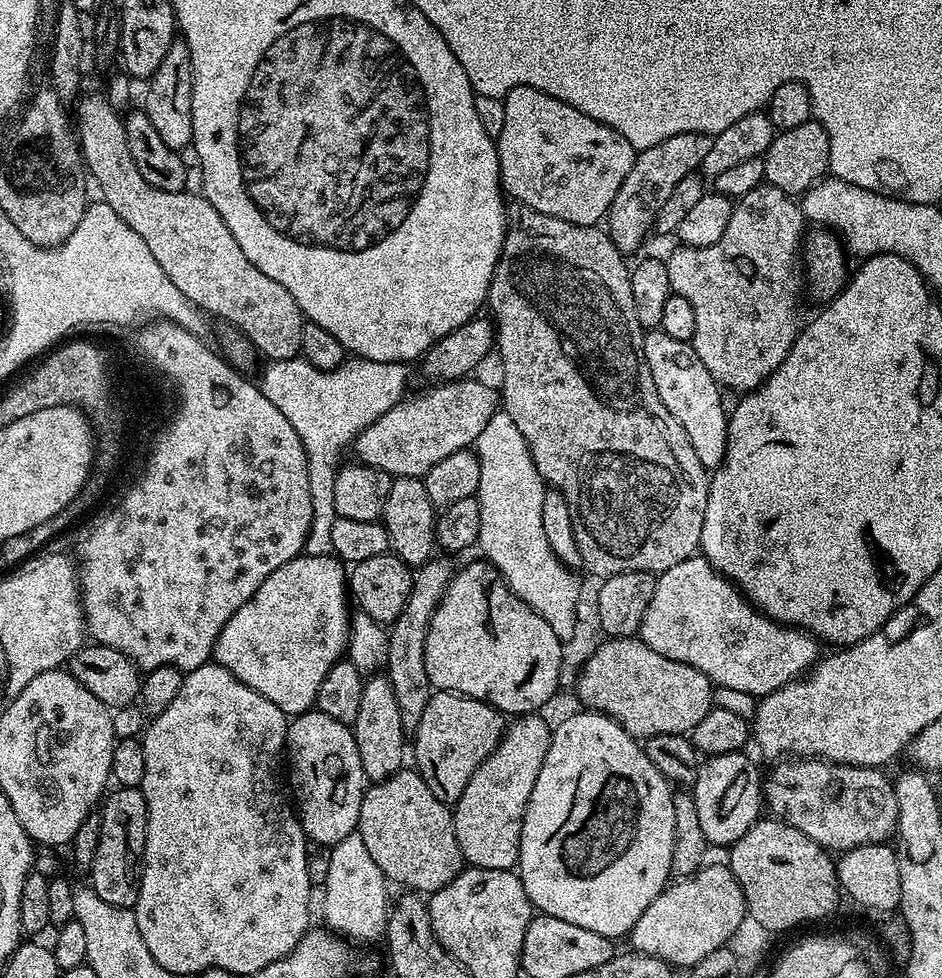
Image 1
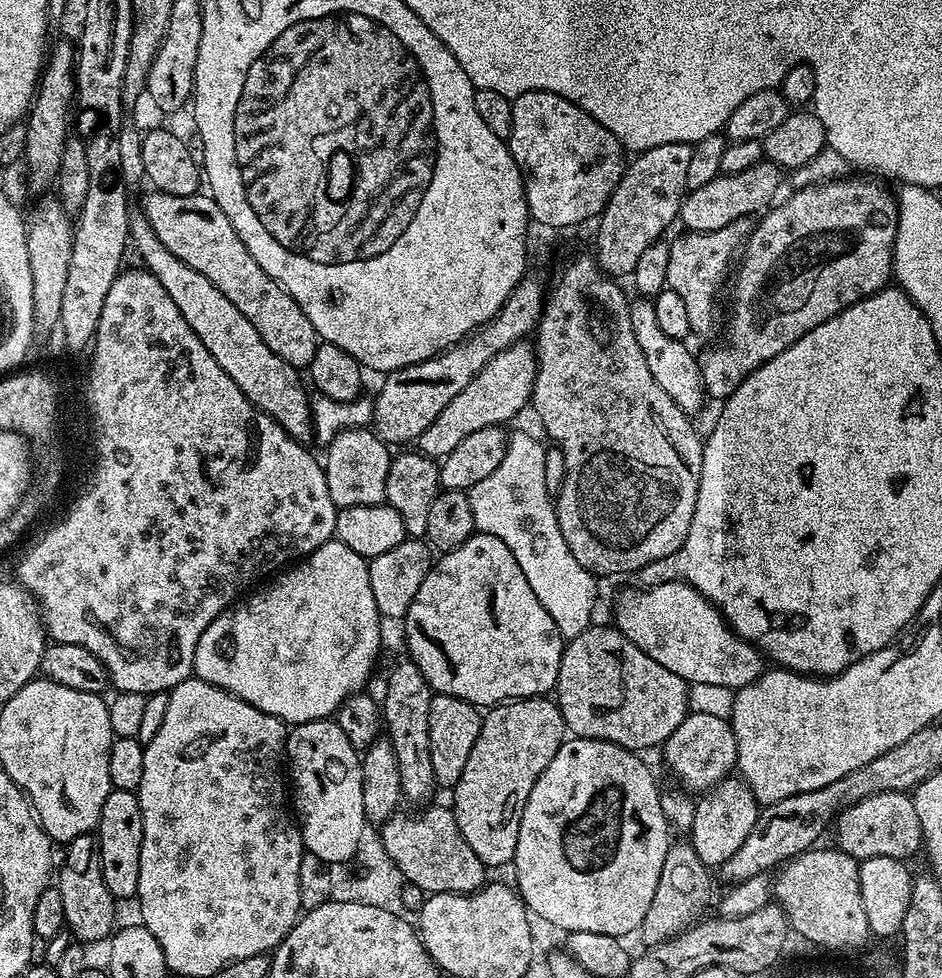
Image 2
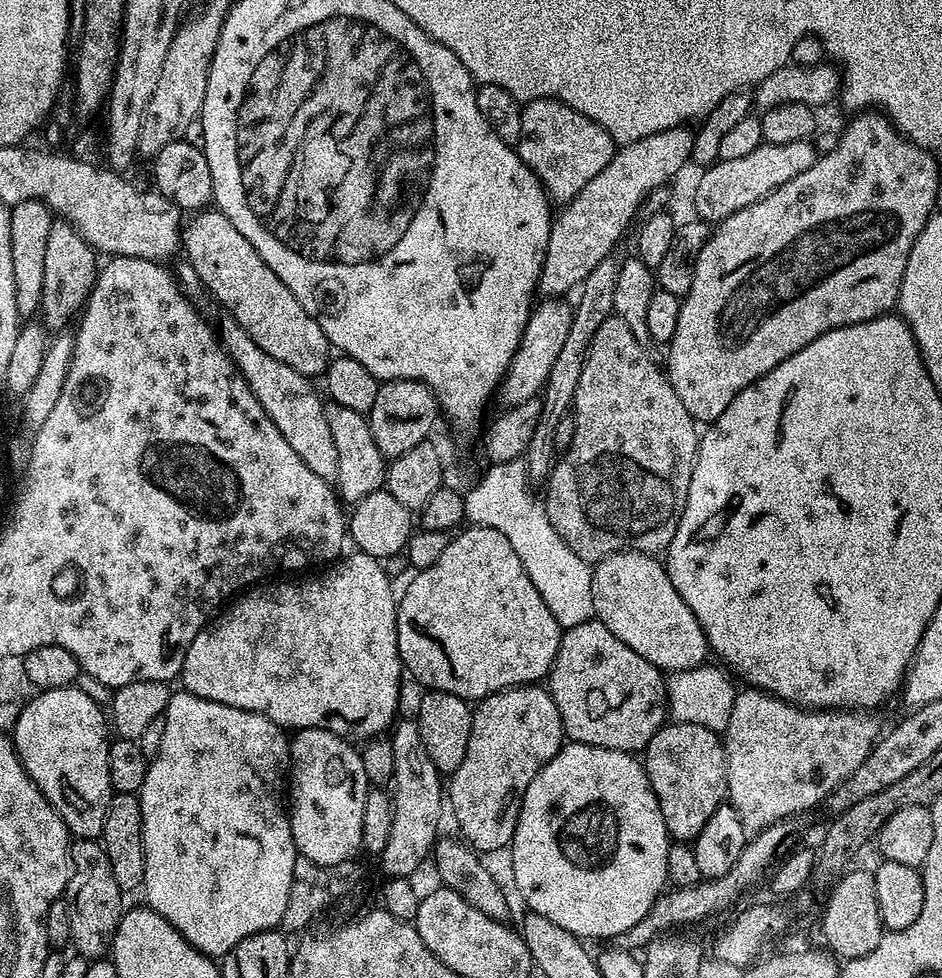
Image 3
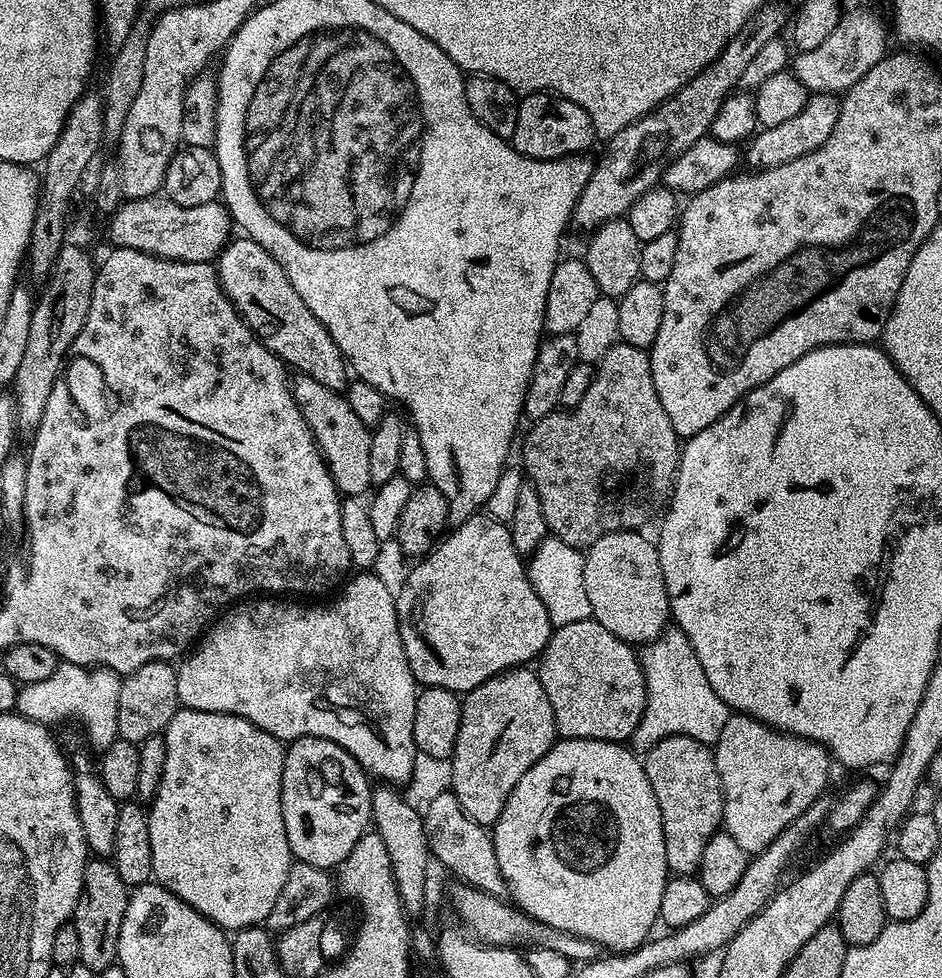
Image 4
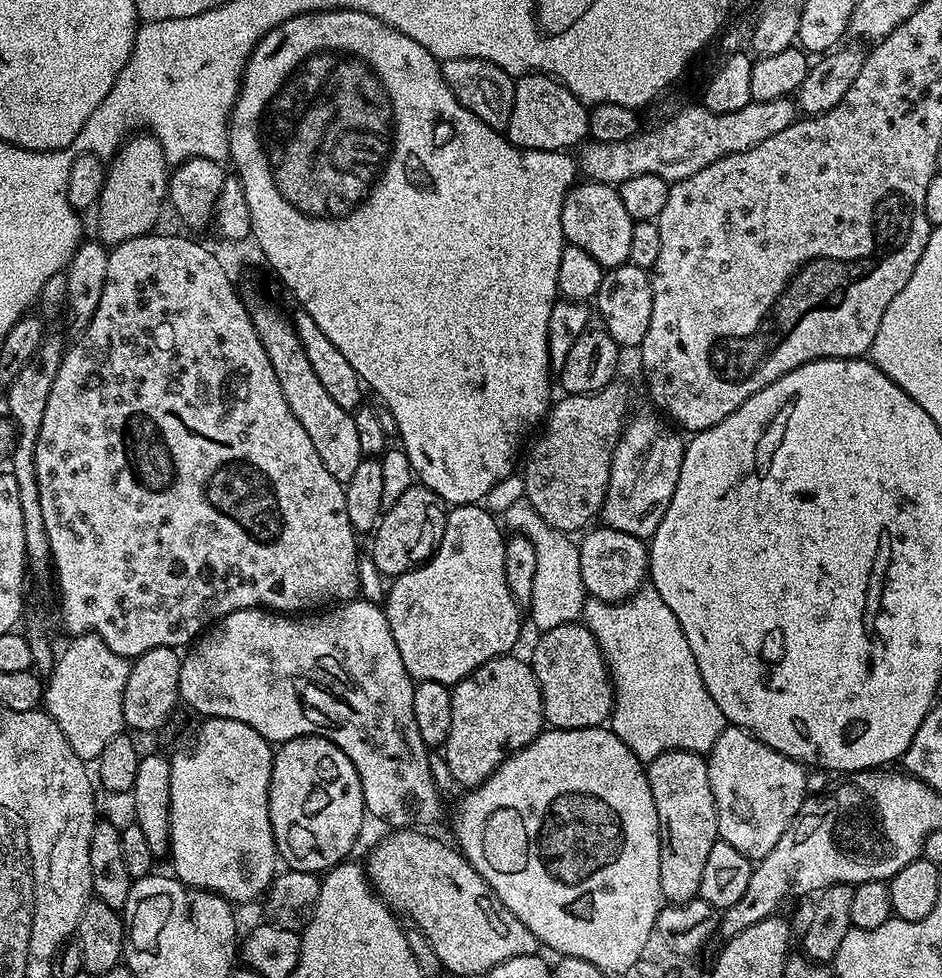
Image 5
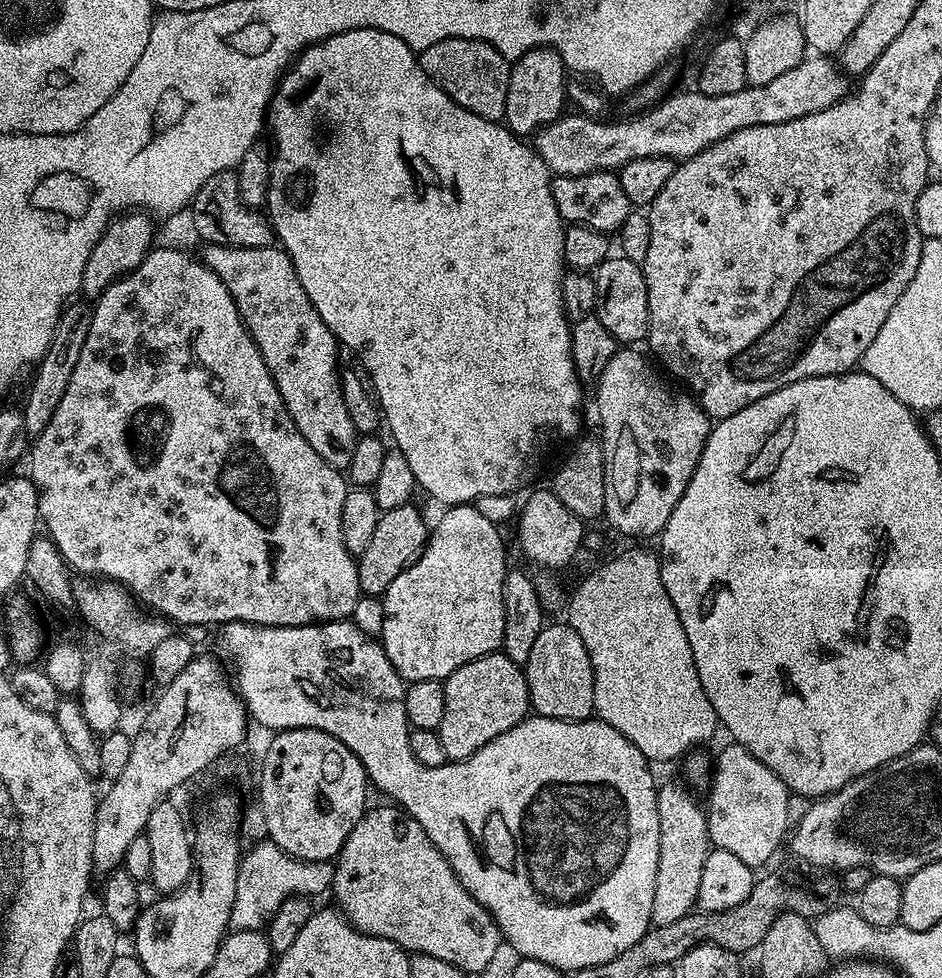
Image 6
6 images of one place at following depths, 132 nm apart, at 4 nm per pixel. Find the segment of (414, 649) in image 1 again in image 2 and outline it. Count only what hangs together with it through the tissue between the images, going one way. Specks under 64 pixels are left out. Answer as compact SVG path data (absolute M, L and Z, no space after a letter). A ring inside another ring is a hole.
M411 658L403 659L393 666L388 685L384 688L382 728L398 757L398 774L402 778L404 800L413 800L413 805L420 806L431 801L431 796L438 792L434 766L430 762L430 702L434 693L416 663Z

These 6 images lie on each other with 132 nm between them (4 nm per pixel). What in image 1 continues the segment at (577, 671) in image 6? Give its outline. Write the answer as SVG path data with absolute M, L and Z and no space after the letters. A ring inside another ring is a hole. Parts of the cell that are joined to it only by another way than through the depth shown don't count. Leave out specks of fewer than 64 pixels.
M631 636L600 643L574 680L576 696L585 709L606 714L643 742L658 734L688 734L714 706L714 685L702 670L654 654L644 641Z

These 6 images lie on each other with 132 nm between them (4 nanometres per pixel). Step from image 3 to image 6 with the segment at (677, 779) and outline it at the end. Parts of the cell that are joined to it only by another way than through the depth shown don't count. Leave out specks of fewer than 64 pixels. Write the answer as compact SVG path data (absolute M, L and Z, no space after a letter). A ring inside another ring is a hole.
M661 783L656 793L660 815L660 849L658 874L654 882L652 924L658 928L670 926L670 922L678 922L678 918L688 916L697 907L698 886L702 883L702 866L706 866L706 858L710 851L705 809L701 801L699 804L692 797L693 789L680 784Z

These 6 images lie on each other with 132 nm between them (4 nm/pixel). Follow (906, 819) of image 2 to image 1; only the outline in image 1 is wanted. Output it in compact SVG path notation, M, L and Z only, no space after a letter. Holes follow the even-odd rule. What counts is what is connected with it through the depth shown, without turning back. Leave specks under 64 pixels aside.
M788 758L776 762L772 773L767 773L762 784L762 796L772 807L773 817L785 820L802 830L806 838L818 842L829 853L843 854L867 844L882 844L893 839L898 822L898 798L891 779L883 776L880 768L863 768L853 764L834 764L819 758Z

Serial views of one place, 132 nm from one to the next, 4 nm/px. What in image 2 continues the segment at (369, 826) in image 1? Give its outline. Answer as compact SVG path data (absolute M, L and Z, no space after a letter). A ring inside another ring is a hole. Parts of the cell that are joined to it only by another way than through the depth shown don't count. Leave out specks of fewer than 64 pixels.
M434 805L412 810L416 812L398 810L391 816L379 831L384 848L405 881L418 886L425 894L476 892L487 881L487 865L462 837L451 807Z

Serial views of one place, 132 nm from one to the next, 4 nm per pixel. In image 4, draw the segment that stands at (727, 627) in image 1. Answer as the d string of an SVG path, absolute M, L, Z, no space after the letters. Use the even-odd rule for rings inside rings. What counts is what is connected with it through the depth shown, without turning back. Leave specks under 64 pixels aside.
M640 530L615 532L598 538L584 552L582 578L586 598L590 598L591 619L597 620L610 634L633 646L643 646L669 627L668 595L662 578L660 550Z

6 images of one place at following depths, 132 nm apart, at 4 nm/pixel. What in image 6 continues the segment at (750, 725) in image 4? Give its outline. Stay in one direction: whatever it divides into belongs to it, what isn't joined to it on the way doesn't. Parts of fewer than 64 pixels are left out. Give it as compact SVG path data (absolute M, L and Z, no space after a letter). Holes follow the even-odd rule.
M728 742L720 753L715 753L712 783L708 794L706 815L711 847L726 850L737 858L742 858L746 866L760 870L760 867L779 850L780 843L783 840L785 843L790 832L790 793L782 778L774 774L770 766L762 766L762 762L758 762L758 758L754 758L754 754L750 754L743 746Z

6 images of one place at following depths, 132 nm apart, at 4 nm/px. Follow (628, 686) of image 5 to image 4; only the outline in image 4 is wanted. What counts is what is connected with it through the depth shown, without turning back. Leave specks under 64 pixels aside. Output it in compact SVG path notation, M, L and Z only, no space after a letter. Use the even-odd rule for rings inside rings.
M675 626L669 627L657 640L643 645L639 657L646 682L646 706L636 732L632 735L631 747L637 753L644 754L658 742L662 742L662 738L671 736L689 736L703 744L715 745L716 739L722 734L722 726L726 726L730 710L726 702L722 702L722 698L714 694L714 686L710 686L706 670L702 670L702 662L698 662L698 654L694 654L694 646L690 646L686 634L682 634Z

